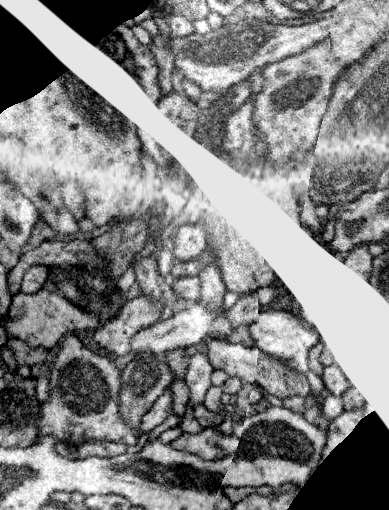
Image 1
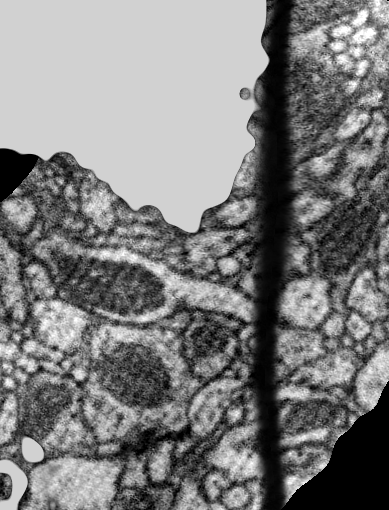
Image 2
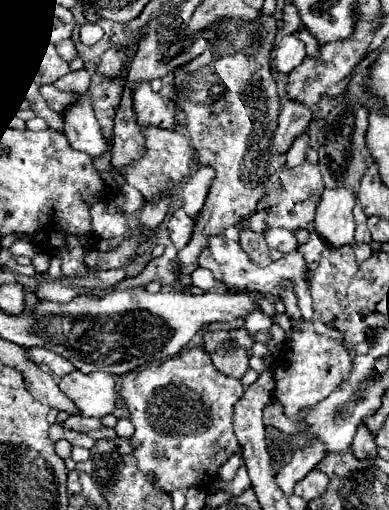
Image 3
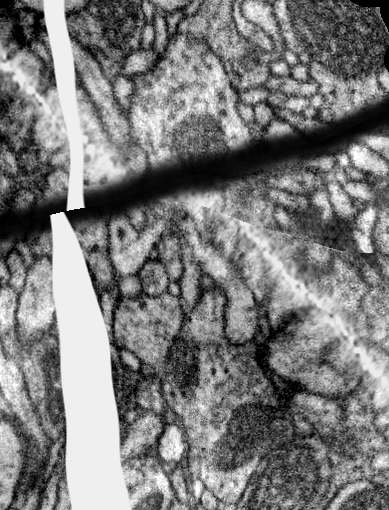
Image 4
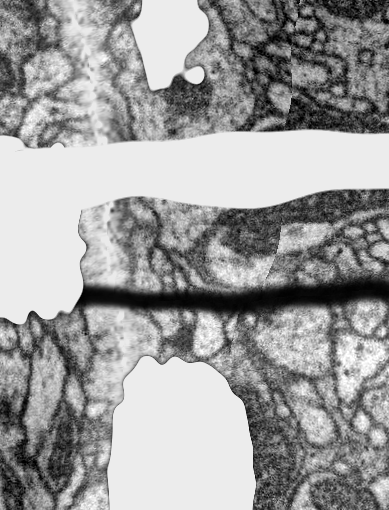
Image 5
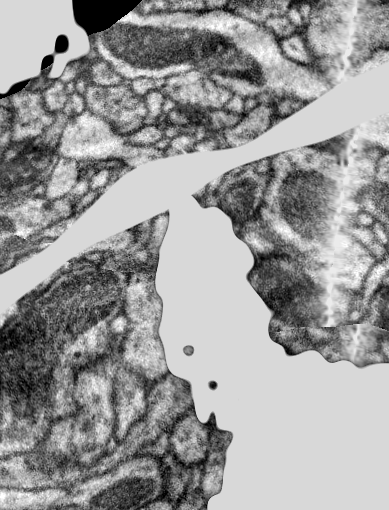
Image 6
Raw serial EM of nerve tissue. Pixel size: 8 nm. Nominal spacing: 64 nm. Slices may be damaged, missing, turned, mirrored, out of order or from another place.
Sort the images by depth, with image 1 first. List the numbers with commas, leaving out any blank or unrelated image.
1, 6, 2, 3, 4, 5

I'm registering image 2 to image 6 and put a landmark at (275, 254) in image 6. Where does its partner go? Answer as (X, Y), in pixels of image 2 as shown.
(144, 317)

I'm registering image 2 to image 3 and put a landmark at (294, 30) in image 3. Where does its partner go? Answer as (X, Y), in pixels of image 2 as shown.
(366, 105)

